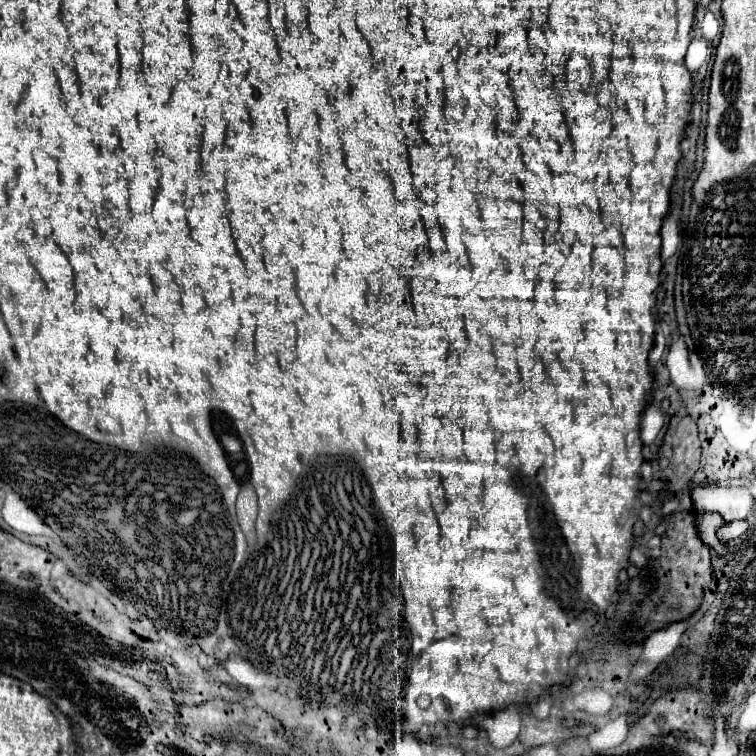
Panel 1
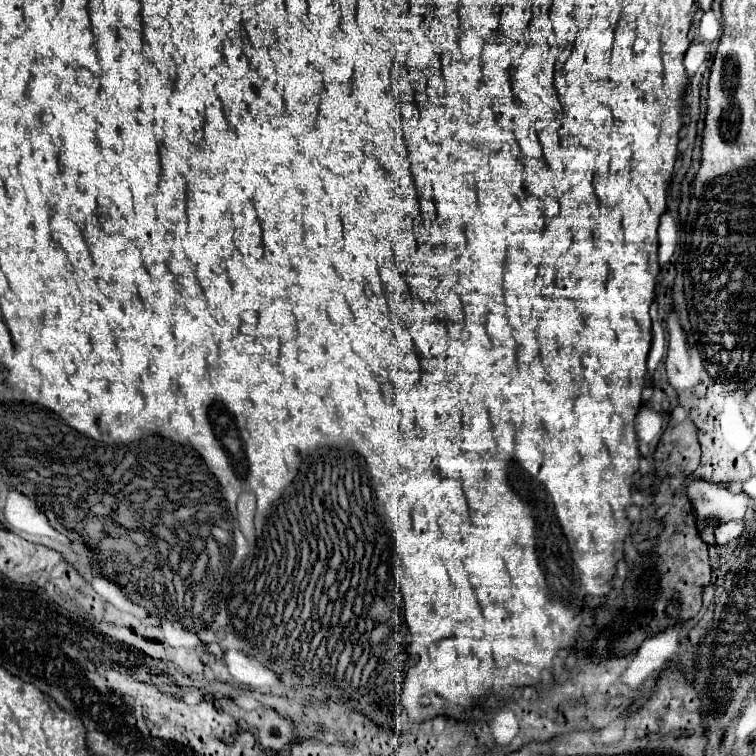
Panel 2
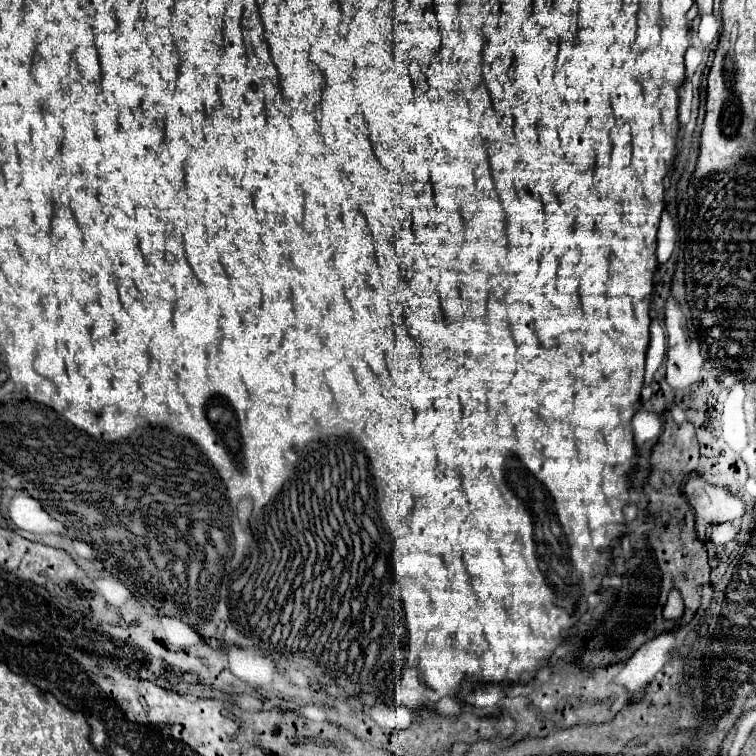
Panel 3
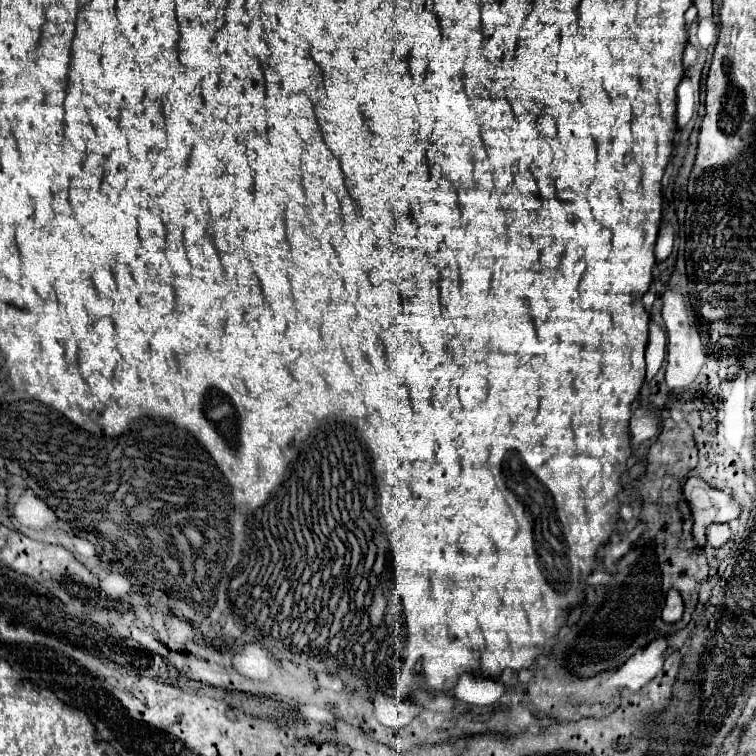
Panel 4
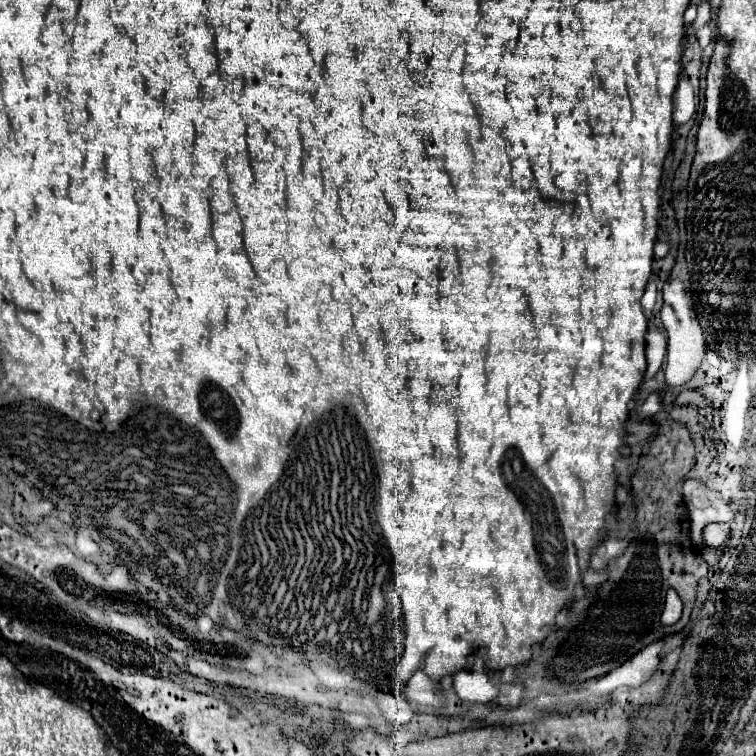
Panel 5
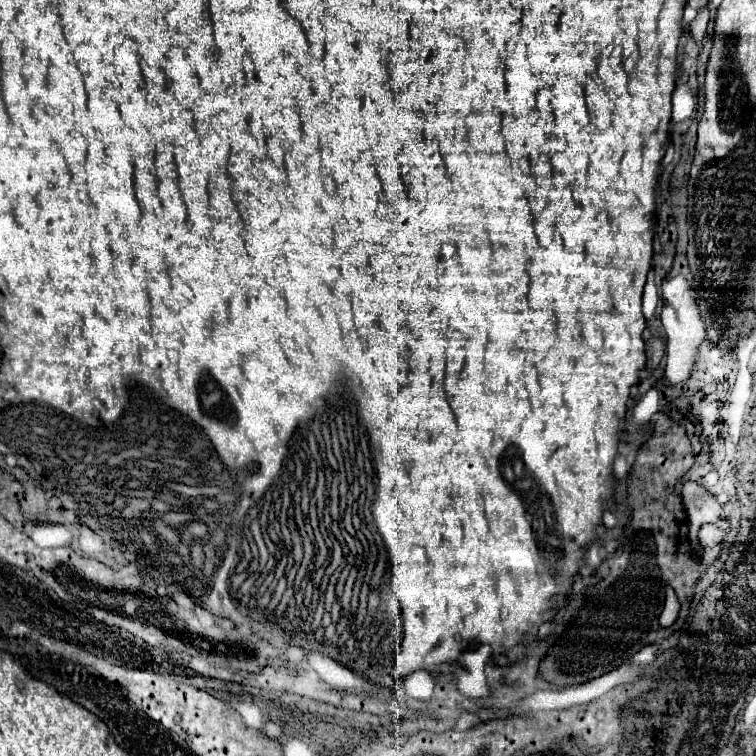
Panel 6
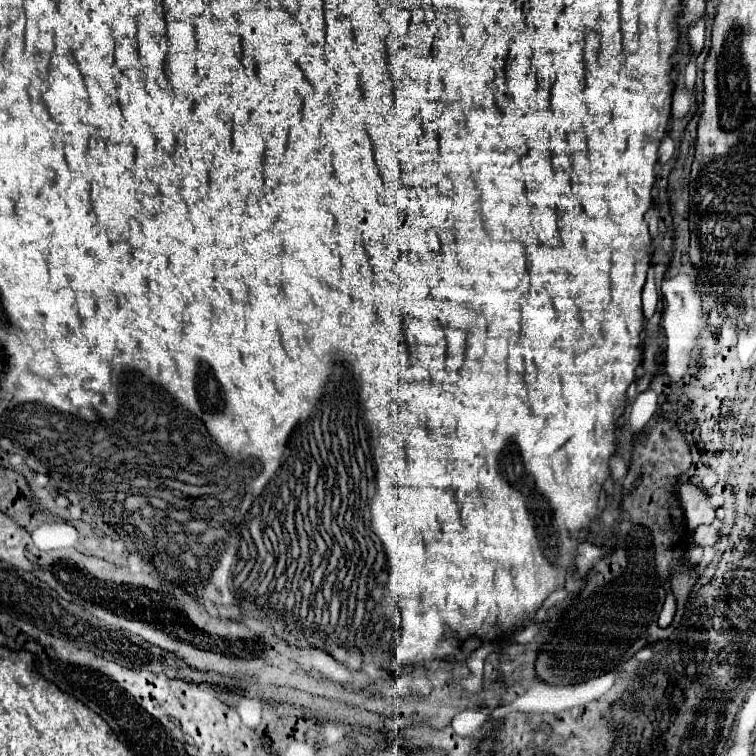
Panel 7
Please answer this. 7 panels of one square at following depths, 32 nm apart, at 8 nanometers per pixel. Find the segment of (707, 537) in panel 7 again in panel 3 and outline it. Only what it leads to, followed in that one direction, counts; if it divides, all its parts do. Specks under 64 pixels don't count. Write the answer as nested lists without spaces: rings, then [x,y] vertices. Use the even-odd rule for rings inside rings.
[[[728,522],[728,524],[712,524],[712,526],[708,528],[708,534],[710,534],[714,546],[722,546],[722,544],[726,544],[728,540],[732,540],[732,538],[738,534],[738,530],[740,530],[740,528],[738,528],[736,524],[732,524],[732,522]]]

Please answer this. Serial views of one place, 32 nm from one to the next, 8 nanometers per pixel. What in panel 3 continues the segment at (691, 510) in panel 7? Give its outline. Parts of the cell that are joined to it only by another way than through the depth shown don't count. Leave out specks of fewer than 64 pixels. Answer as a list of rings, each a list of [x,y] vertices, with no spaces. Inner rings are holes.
[[[700,476],[688,480],[686,498],[696,512],[696,532],[700,540],[704,540],[706,526],[738,520],[746,512],[746,506],[738,496],[704,482]]]

